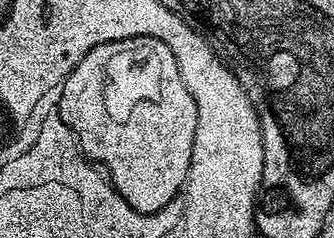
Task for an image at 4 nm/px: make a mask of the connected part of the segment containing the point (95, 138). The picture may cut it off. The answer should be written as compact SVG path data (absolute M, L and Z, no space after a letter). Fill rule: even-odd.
M135 35L95 46L87 55L83 55L83 59L79 59L79 63L70 73L65 74L65 79L59 86L57 110L63 123L67 123L67 127L76 137L77 146L81 148L81 152L103 169L105 165L104 172L107 174L109 184L135 211L154 213L167 207L167 203L178 200L179 194L184 190L185 180L191 167L191 151L195 143L195 127L197 126L197 104L191 91L187 91L187 83L183 83L183 75L179 75L175 55L171 54L171 49L165 43L148 35Z

